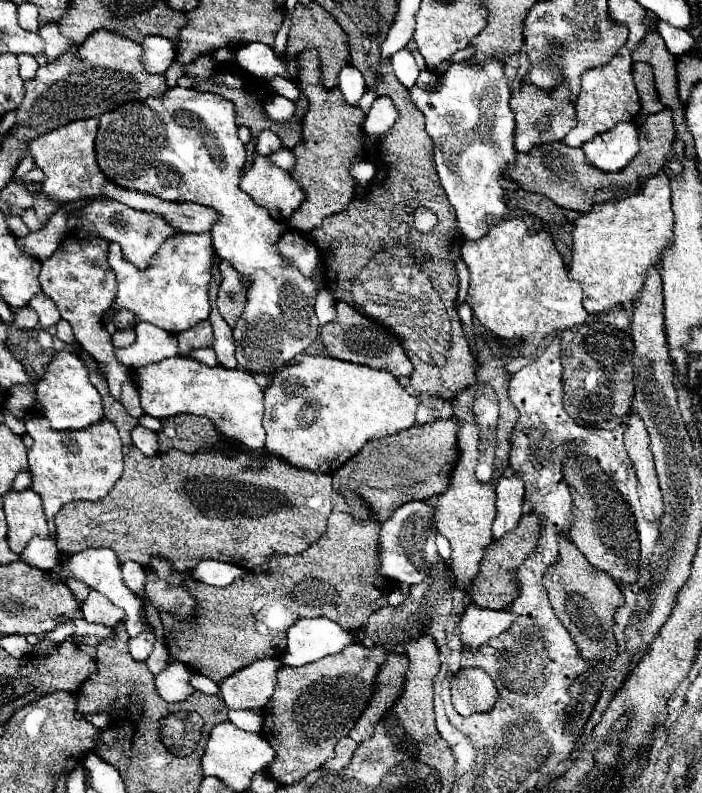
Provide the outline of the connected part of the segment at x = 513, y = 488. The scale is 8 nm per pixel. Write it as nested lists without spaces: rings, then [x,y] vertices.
[[[502,475],[496,483],[496,507],[498,517],[494,519],[494,537],[500,539],[510,529],[518,525],[518,519],[522,515],[522,503],[524,503],[524,481],[518,475]]]

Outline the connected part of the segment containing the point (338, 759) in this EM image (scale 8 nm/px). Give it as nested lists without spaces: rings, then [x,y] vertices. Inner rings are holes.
[[[344,737],[344,739],[338,741],[338,745],[336,745],[336,755],[334,755],[330,761],[326,761],[324,767],[328,767],[328,769],[344,769],[344,767],[350,763],[356,747],[358,747],[356,741],[352,741],[350,737]]]

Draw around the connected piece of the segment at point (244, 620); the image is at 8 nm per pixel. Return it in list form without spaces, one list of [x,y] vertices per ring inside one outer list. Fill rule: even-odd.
[[[332,513],[328,517],[328,529],[322,539],[310,545],[298,555],[272,557],[254,571],[248,571],[240,581],[234,581],[228,587],[212,587],[200,581],[188,583],[192,595],[198,599],[200,615],[194,623],[180,623],[170,613],[162,613],[164,635],[168,641],[170,657],[192,665],[196,673],[206,675],[214,683],[234,675],[242,667],[262,659],[262,657],[282,657],[286,651],[286,629],[302,617],[328,617],[346,631],[364,629],[368,617],[382,607],[388,607],[388,595],[394,589],[394,583],[378,575],[378,521],[356,521],[348,513]]]

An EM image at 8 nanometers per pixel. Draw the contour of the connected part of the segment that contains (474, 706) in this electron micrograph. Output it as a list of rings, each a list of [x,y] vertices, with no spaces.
[[[462,669],[450,681],[454,709],[462,715],[486,713],[498,701],[498,689],[494,681],[482,669]]]

